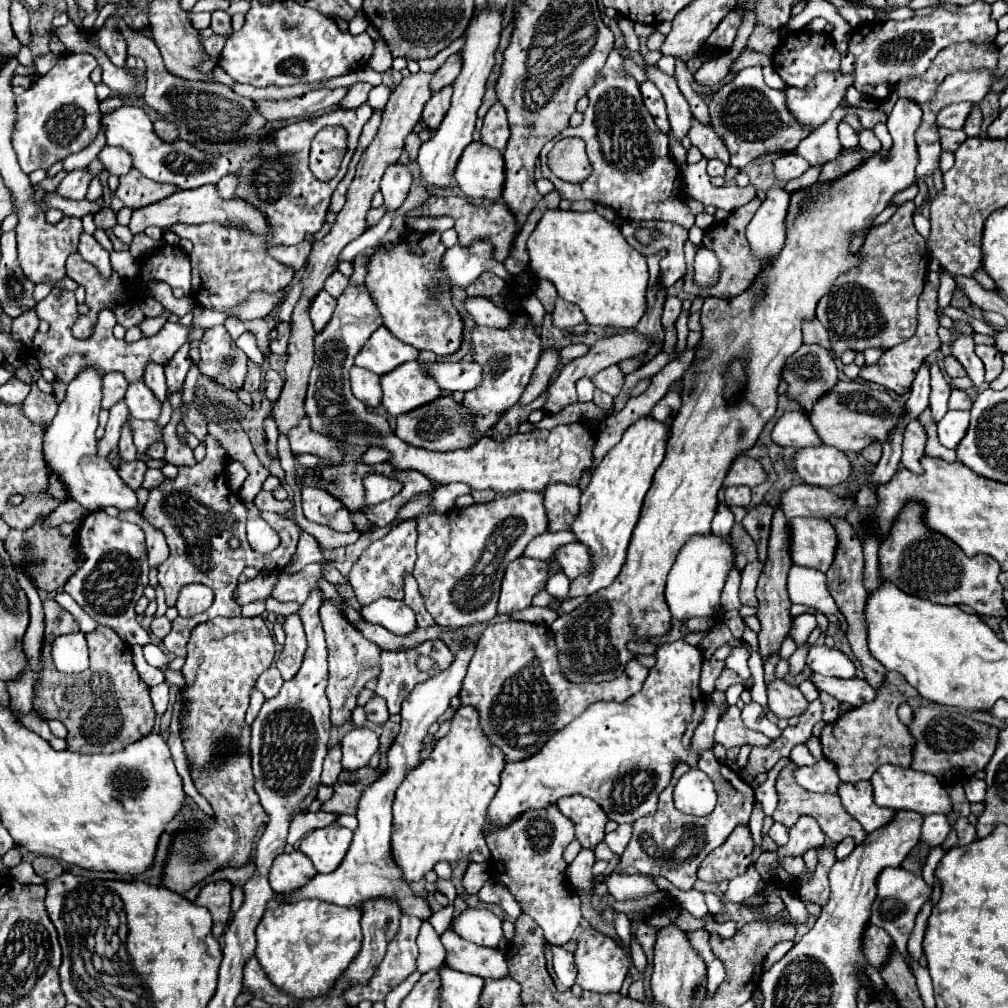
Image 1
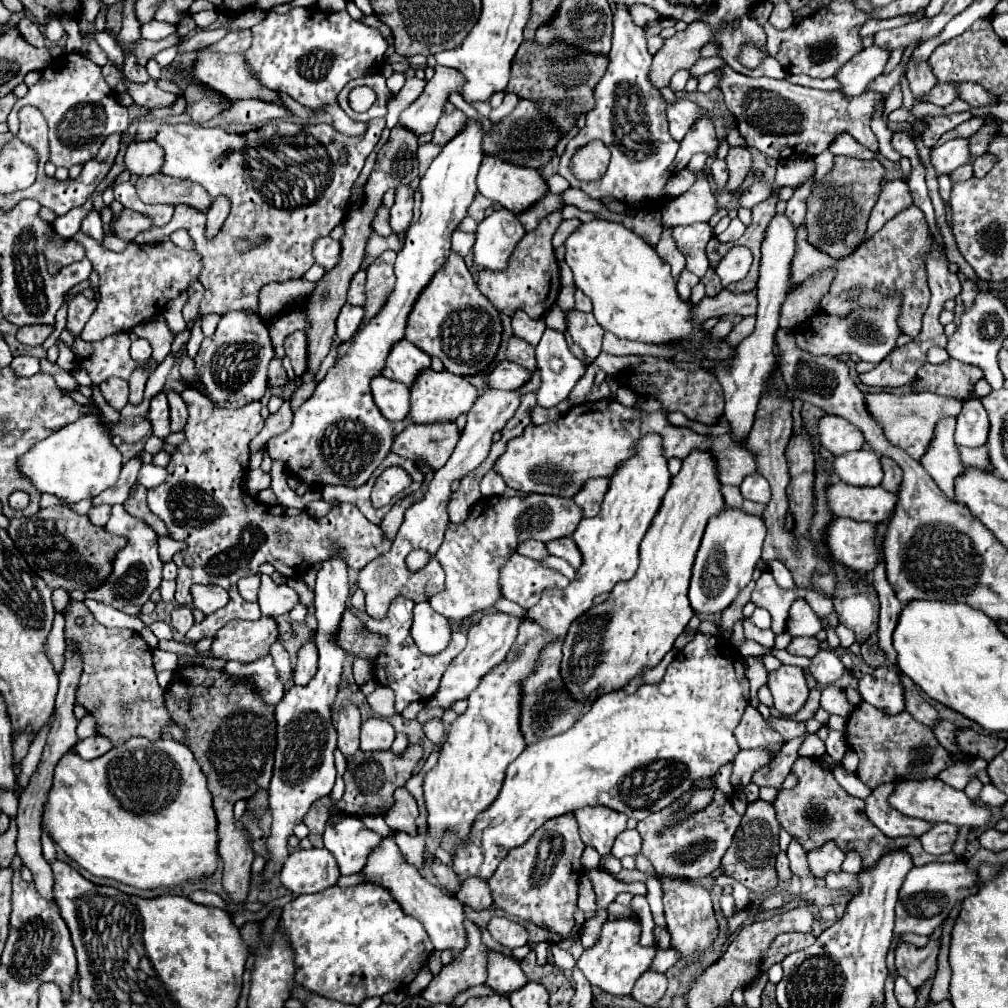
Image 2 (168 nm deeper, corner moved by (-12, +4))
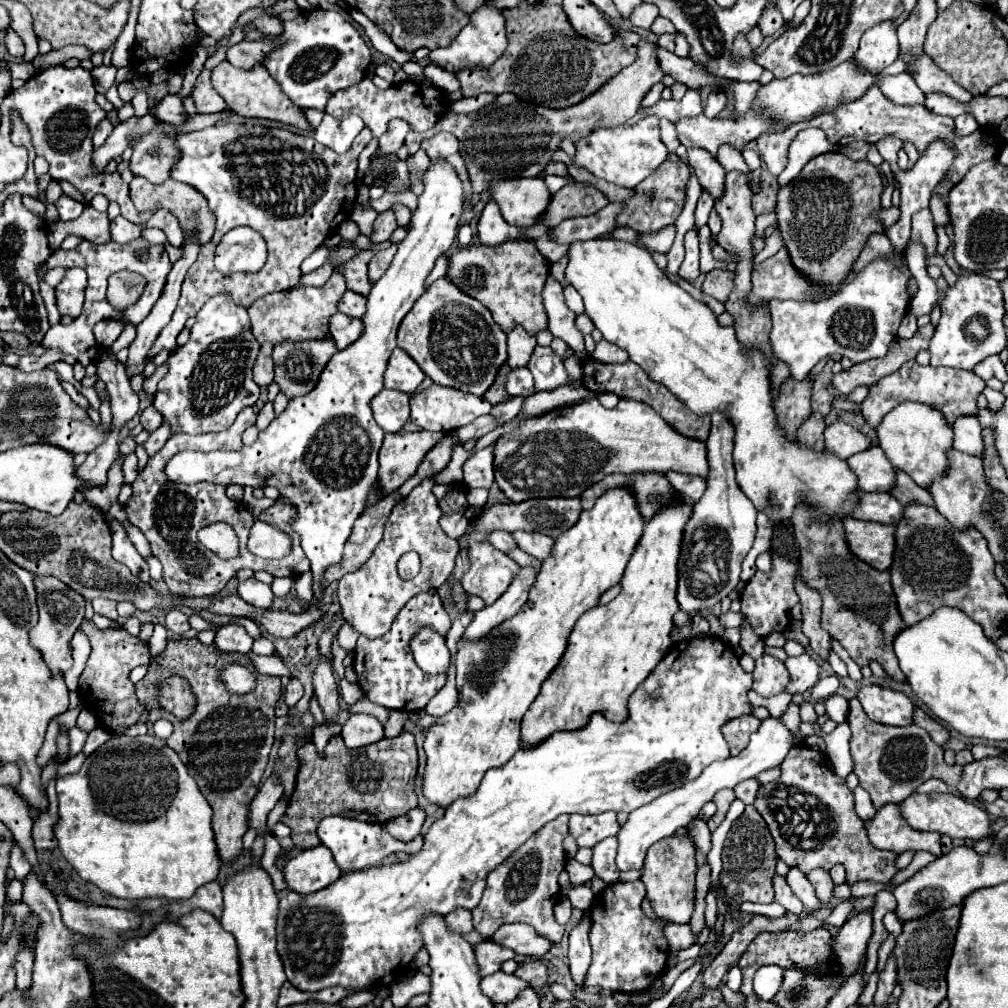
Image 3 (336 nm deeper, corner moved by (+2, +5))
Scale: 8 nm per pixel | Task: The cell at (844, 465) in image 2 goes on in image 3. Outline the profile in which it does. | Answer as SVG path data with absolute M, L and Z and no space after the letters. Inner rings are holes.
M872 447L850 457L848 465L858 475L858 487L866 493L890 493L896 487L896 467L880 447Z

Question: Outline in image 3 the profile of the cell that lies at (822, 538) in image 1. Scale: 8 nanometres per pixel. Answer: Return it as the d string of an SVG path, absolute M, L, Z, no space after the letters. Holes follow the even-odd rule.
M848 517L844 519L844 527L848 545L852 553L856 553L856 557L880 571L890 569L896 547L896 525L882 525Z

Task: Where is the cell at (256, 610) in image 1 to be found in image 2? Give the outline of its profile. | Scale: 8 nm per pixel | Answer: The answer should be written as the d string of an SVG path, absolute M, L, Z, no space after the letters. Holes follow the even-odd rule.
M262 574L258 604L264 616L278 618L282 614L288 614L298 604L298 594L288 584L274 584L270 576Z

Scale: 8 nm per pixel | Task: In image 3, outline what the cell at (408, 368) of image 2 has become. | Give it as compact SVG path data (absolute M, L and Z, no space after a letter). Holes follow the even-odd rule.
M396 347L390 357L388 369L384 373L384 385L388 389L396 389L396 391L412 395L416 391L416 387L424 381L424 377L426 377L424 371L408 357L408 353L404 353L404 349Z

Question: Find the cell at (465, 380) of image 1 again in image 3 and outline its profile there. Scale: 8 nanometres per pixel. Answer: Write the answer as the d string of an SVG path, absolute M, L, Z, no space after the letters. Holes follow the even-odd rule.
M524 367L524 369L512 369L510 371L506 389L512 397L528 397L528 395L536 393L536 389L532 389L532 385L534 385L532 373Z

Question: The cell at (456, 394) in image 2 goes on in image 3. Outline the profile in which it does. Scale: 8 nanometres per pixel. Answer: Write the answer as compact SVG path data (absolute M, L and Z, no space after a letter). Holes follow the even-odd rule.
M432 385L426 391L412 395L410 399L410 419L428 431L438 431L438 433L452 433L468 423L472 423L476 417L480 415L488 415L492 405L484 399L484 397L476 397L476 395L466 395L462 391L456 391L452 387L440 387L440 385Z

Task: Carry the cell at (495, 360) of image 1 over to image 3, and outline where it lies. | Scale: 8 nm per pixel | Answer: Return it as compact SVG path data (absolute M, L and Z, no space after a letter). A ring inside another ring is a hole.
M434 477L424 479L418 487L410 491L406 499L396 503L396 507L392 509L386 521L384 539L374 549L372 557L356 573L348 573L338 581L338 599L342 607L342 617L346 619L348 625L352 625L354 631L358 631L368 639L376 639L388 633L392 621L396 619L396 613L414 595L428 589L438 589L454 569L454 561L460 551L460 545L458 541L450 539L438 523L442 511L438 507L438 499L432 495L432 487L434 487L432 479ZM408 551L416 551L422 563L420 573L412 581L402 579L396 569L398 559Z

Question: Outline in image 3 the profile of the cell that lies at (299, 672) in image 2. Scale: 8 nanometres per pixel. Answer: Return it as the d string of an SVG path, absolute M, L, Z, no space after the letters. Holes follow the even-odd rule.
M290 679L288 687L286 687L286 693L284 693L284 703L286 703L288 707L294 707L294 705L300 701L302 693L304 693L302 683L300 683L298 679Z

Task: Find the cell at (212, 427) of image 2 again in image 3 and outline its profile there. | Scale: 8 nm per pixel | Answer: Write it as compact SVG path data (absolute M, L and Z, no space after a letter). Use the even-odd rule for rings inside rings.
M246 407L238 415L236 423L226 431L202 433L202 435L172 435L170 441L160 449L160 453L156 453L148 461L146 469L132 483L134 493L124 507L126 517L132 525L136 525L146 535L154 557L158 557L158 561L162 563L162 575L164 575L164 581L166 581L170 593L186 595L186 597L216 595L226 587L226 583L242 567L250 567L252 571L270 571L274 577L298 577L300 573L308 571L308 557L304 557L304 551L300 549L300 537L296 537L296 533L292 531L292 517L296 517L296 509L292 505L286 505L282 501L274 501L274 505L268 507L260 515L262 521L276 525L280 531L288 533L292 539L292 553L288 557L266 561L266 559L252 555L246 547L250 527L254 525L254 517L250 515L250 511L240 501L228 499L222 485L212 485L212 483L180 485L180 483L168 481L168 477L164 475L164 465L178 451L184 451L184 449L186 451L214 451L214 449L230 449L232 451L232 449L240 449L242 447L240 437L244 433L244 429L248 429L254 423L256 423L256 413L252 407ZM216 521L224 521L224 523L232 525L232 529L236 531L236 535L240 539L240 547L242 547L240 557L230 559L230 561L222 561L222 559L218 559L218 555L208 551L204 545L198 545L196 533L202 527L216 523Z

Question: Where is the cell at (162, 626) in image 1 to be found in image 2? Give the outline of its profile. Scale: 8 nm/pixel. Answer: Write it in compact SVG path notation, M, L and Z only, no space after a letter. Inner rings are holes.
M180 606L180 608L176 608L176 610L172 610L172 620L170 620L170 626L174 628L174 630L178 630L182 636L190 630L190 626L194 624L194 618L192 618L192 612L190 612L190 608L184 608L184 606Z

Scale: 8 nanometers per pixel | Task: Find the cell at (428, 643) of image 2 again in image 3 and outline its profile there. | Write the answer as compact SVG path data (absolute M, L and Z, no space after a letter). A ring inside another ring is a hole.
M424 627L414 635L412 653L416 665L428 675L446 673L450 667L450 651L446 647L446 639L430 627Z

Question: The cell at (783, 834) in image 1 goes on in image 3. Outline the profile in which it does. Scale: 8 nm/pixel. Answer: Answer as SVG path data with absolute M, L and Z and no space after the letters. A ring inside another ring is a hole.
M790 869L786 881L788 881L790 889L794 891L794 895L804 903L804 907L806 907L810 913L822 909L822 903L820 903L820 899L816 897L816 893L814 893L810 881L808 881L798 869Z

